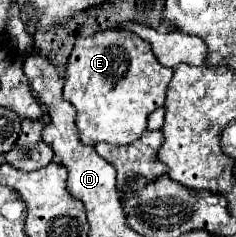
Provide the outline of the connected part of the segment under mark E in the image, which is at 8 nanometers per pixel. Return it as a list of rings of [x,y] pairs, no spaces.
[[[107,29],[89,37],[79,37],[67,63],[63,97],[77,109],[75,125],[79,129],[81,143],[95,145],[99,141],[111,145],[129,145],[147,131],[147,115],[165,105],[167,89],[173,77],[173,69],[159,65],[149,43],[131,31]]]

